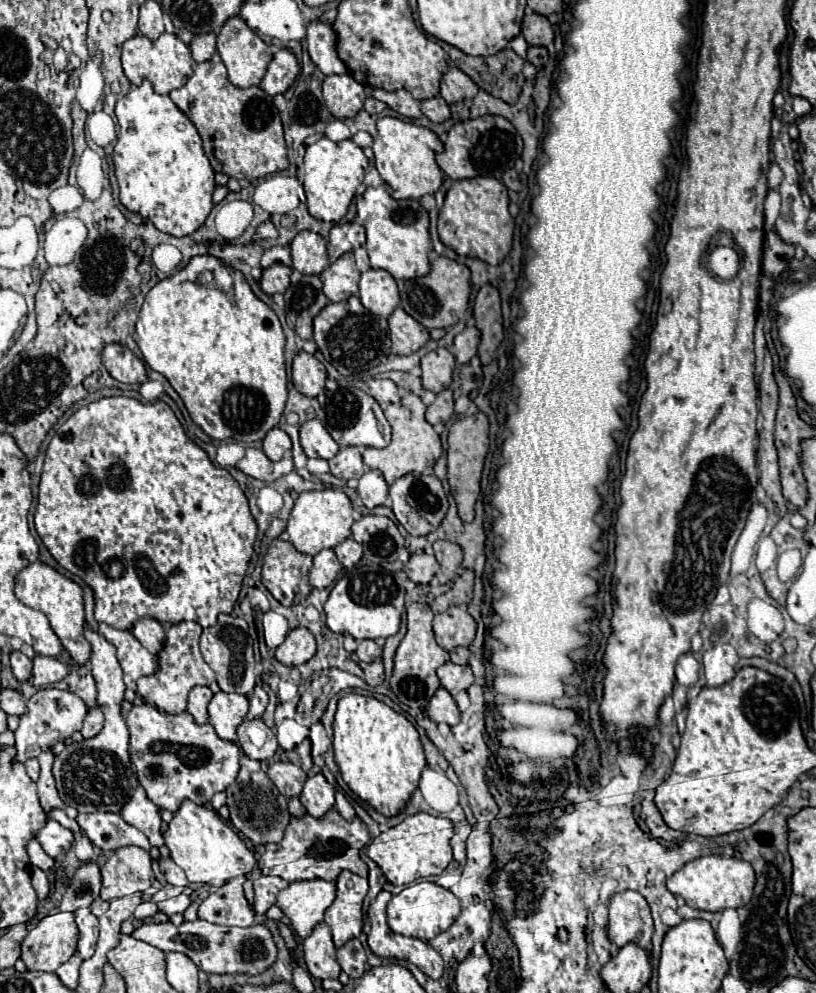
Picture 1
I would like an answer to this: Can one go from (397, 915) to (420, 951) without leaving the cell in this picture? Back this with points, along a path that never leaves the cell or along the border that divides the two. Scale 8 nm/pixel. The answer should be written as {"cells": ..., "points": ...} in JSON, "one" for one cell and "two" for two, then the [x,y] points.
{"cells":"two","points":[[393,896],[387,905],[387,923],[390,925],[392,932],[429,942]]}

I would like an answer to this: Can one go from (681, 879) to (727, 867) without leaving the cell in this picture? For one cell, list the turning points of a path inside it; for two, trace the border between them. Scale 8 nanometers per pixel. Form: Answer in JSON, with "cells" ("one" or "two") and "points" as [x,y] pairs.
{"cells":"one","points":[[693,885]]}

